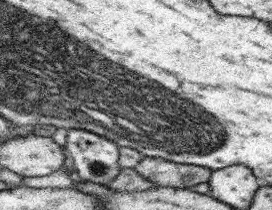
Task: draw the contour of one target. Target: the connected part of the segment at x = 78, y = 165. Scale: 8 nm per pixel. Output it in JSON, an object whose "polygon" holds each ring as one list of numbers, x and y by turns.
{"polygon":[[85,129,67,132,67,155,73,159,74,172,83,181,99,183,104,187,121,172,121,146,115,141]]}

